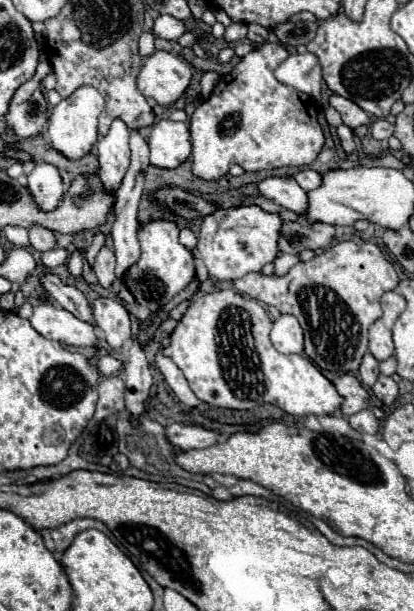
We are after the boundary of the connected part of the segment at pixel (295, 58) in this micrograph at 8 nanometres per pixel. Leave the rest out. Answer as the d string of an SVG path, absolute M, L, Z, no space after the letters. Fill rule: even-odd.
M291 54L281 66L275 70L275 78L281 84L287 84L303 94L309 94L311 98L321 98L321 66L319 60L311 54Z

